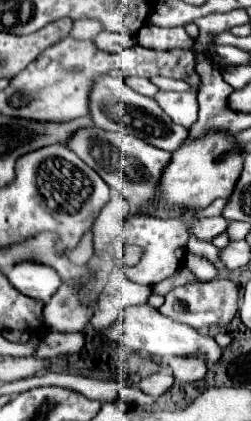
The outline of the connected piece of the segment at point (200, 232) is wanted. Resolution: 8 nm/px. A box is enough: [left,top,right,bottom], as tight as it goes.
[186,215,228,241]

